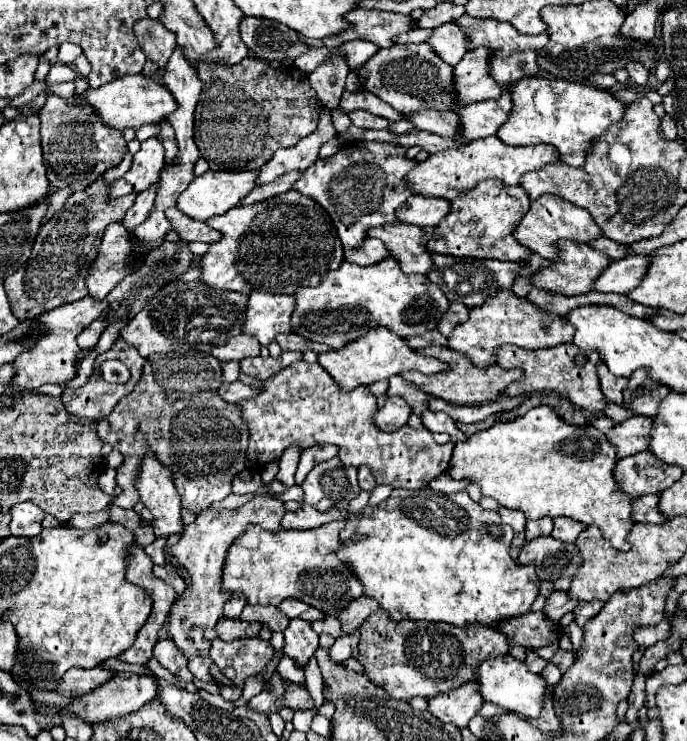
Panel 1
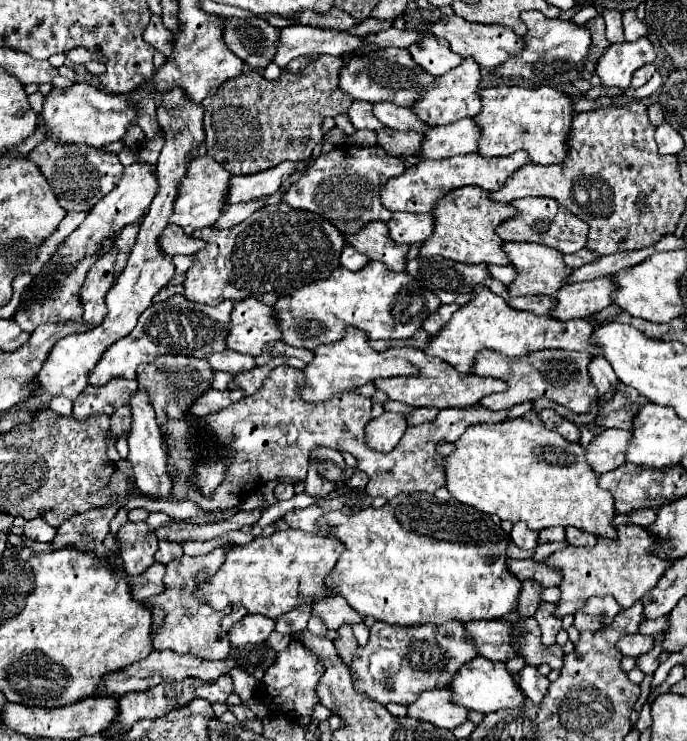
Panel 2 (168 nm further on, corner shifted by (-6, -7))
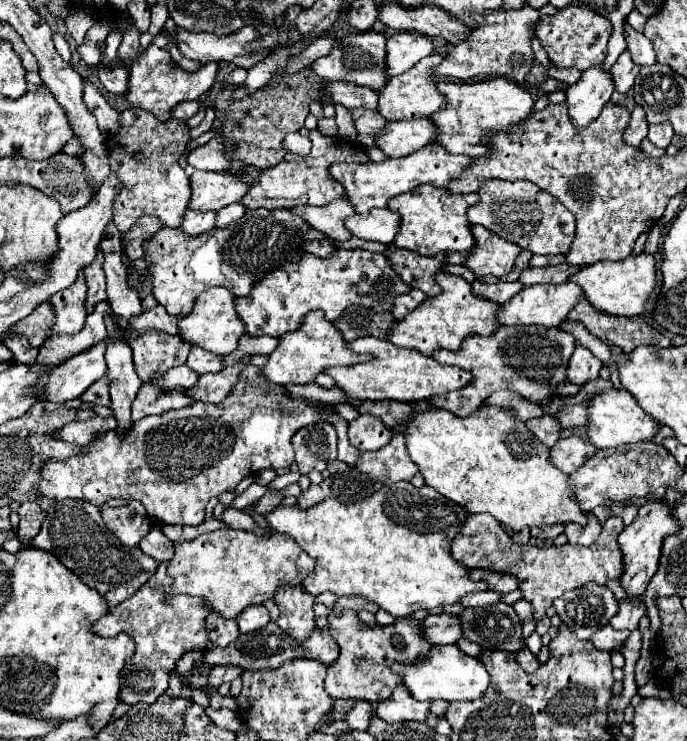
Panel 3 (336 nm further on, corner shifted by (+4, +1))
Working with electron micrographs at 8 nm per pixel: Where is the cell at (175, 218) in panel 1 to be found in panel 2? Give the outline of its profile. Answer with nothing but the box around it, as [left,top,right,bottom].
[160,225,206,255]

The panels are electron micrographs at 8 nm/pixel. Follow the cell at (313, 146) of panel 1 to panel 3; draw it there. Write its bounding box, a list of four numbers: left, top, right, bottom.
[188,167,260,211]

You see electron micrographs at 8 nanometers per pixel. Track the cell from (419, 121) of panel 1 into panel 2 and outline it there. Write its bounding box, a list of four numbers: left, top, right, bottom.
[374,103,434,133]

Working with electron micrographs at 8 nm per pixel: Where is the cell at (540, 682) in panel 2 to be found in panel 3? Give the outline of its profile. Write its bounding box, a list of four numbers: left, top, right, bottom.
[516,645,540,673]

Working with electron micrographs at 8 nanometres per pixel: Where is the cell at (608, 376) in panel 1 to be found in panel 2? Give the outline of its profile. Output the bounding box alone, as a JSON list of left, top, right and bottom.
[588,357,618,399]

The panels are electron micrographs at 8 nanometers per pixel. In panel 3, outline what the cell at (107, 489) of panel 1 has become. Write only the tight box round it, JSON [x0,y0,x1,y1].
[32,501,158,609]

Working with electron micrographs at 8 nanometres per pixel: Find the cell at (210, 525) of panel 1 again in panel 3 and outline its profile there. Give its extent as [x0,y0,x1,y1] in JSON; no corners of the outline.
[90,563,208,705]

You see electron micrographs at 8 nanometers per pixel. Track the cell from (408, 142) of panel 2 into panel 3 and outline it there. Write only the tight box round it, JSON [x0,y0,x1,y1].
[350,109,386,135]

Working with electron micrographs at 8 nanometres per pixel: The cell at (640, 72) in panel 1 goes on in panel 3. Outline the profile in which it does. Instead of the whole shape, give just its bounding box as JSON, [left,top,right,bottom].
[610,51,640,93]

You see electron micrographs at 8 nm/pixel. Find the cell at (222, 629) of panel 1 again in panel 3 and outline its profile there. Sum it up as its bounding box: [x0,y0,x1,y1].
[236,605,270,633]

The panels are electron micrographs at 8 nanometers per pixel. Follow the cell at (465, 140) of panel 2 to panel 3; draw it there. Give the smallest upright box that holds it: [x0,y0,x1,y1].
[374,119,436,157]

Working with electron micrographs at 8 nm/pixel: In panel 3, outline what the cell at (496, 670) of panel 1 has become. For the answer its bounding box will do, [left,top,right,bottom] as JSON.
[392,645,490,701]

